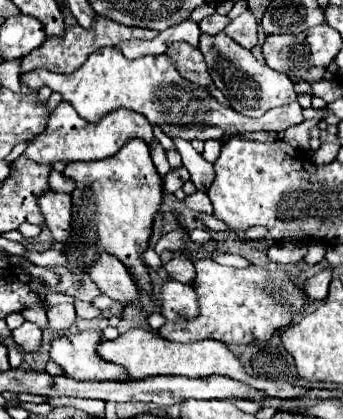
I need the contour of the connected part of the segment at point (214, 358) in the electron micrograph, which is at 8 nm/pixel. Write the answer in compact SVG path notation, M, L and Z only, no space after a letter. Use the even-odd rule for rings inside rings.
M133 328L121 336L117 336L115 340L101 340L97 346L97 354L113 364L119 364L121 368L125 368L127 378L131 380L143 380L149 376L187 376L187 378L203 378L203 376L213 376L213 374L223 374L229 378L235 378L239 382L245 382L253 388L265 390L271 396L279 396L279 398L297 398L299 396L299 386L291 386L287 382L261 382L259 378L251 378L245 374L245 370L241 368L239 360L231 354L231 350L215 340L205 340L205 342L193 342L193 344L177 344L177 342L169 342L165 338L161 338L155 332L149 330L141 330L141 328Z

